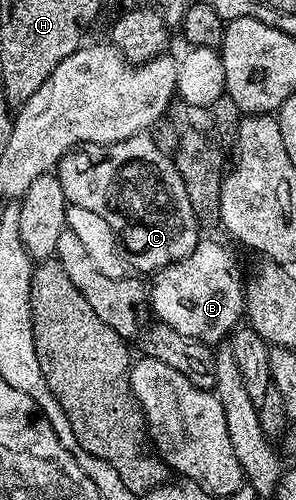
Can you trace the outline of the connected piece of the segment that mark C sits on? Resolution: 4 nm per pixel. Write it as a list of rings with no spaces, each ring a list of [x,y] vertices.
[[[141,133],[134,137],[126,137],[126,141],[107,144],[103,148],[104,155],[97,159],[88,159],[87,150],[76,149],[64,156],[55,168],[54,174],[60,180],[62,193],[69,204],[82,209],[94,209],[98,217],[104,218],[110,229],[114,229],[116,238],[126,256],[126,263],[133,272],[155,273],[174,261],[182,261],[182,257],[190,257],[190,253],[202,238],[202,228],[194,217],[194,209],[190,209],[190,197],[186,197],[186,185],[182,185],[182,177],[178,173],[175,162],[151,139],[151,134]]]

